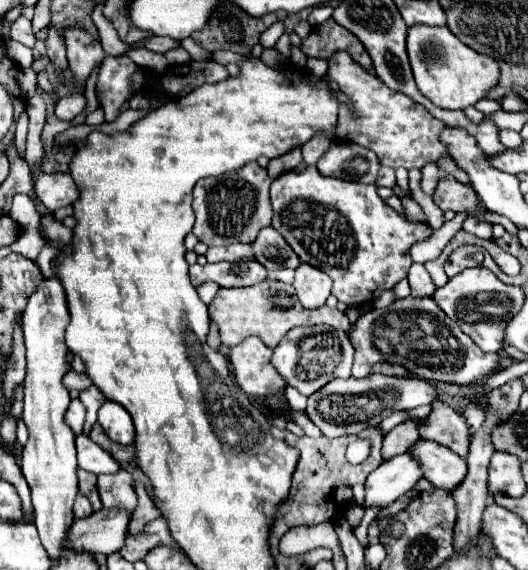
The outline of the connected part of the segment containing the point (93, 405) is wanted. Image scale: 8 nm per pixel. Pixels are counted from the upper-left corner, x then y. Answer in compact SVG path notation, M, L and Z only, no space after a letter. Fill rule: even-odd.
M88 387L84 391L80 391L80 401L86 407L86 423L84 423L84 433L88 435L96 423L96 413L98 409L104 405L106 397L96 389L96 387Z

